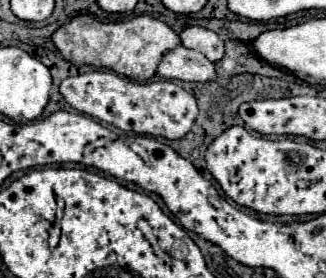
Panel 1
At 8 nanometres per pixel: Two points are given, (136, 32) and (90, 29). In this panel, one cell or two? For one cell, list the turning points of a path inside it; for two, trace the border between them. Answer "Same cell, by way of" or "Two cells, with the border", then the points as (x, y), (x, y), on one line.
Same cell, by way of (116, 28)

